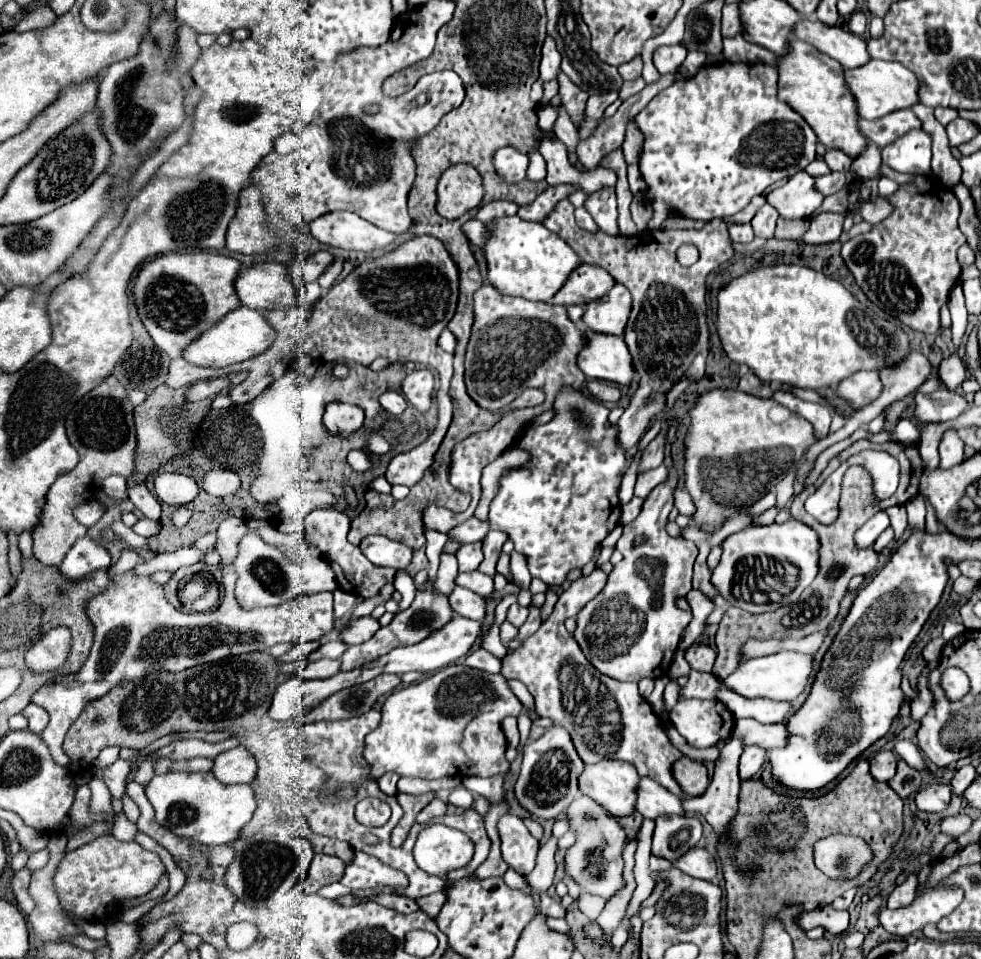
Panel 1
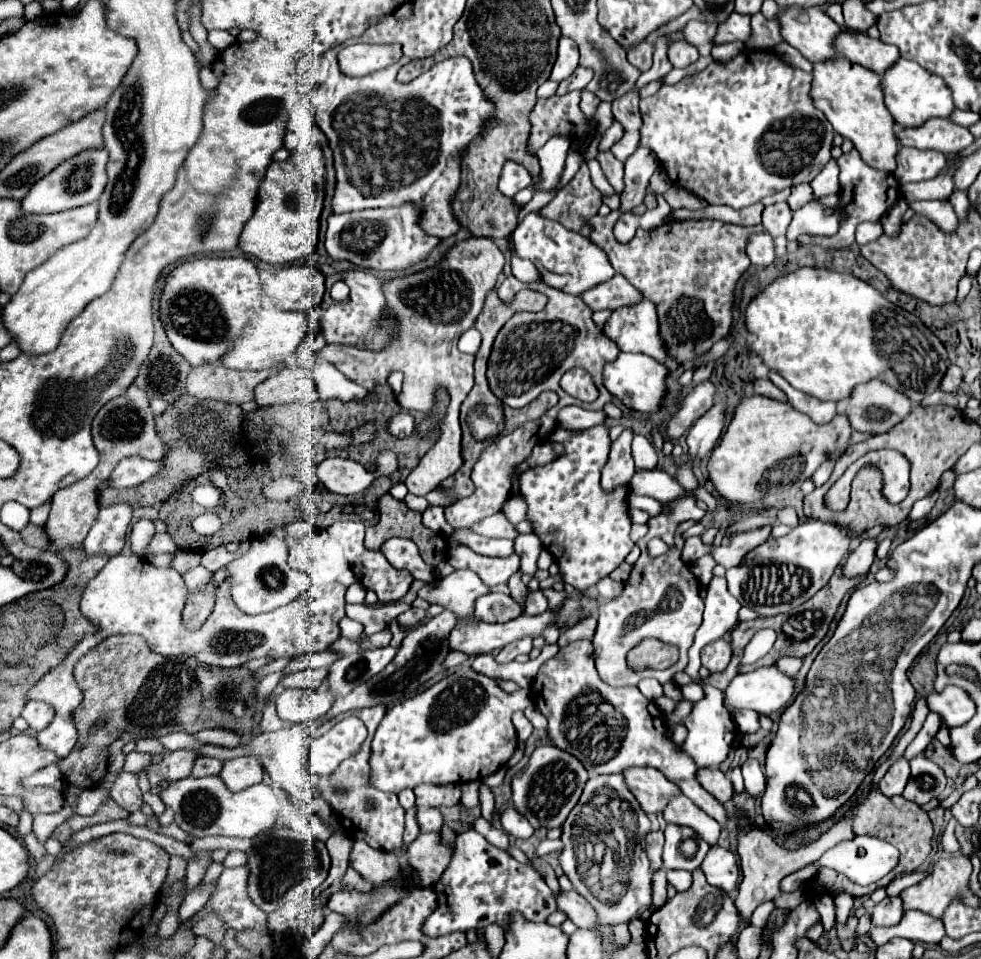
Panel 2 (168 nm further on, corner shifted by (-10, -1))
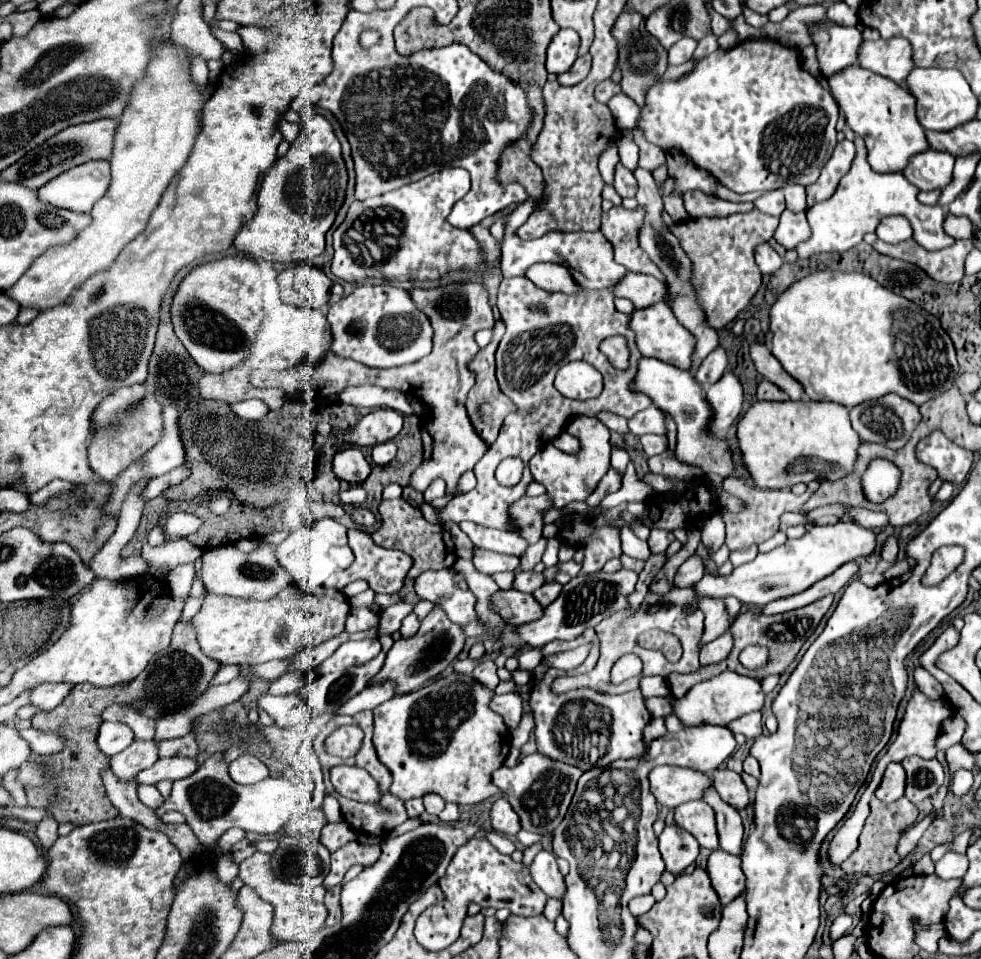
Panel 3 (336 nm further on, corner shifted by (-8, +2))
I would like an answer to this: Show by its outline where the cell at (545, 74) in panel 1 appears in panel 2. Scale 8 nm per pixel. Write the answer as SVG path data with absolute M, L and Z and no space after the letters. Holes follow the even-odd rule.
M561 37L559 39L559 55L553 65L551 79L557 83L567 79L577 69L577 61L579 61L577 43L573 43L573 39L569 39L569 37Z

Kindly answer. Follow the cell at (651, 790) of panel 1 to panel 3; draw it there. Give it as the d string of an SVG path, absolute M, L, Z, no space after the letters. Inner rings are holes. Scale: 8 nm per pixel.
M695 800L675 808L675 824L689 834L693 834L701 848L715 850L719 848L717 828L715 828L715 814L709 804Z

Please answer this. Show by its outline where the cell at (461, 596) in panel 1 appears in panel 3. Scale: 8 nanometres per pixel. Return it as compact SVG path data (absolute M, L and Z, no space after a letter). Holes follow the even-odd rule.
M499 590L499 592L495 592L489 598L489 606L509 626L519 626L519 624L537 620L543 614L543 608L533 600L533 596L519 592L519 590Z

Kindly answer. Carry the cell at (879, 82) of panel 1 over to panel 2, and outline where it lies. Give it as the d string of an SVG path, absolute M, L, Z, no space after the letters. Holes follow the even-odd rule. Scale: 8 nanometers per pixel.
M899 59L889 71L883 75L883 93L885 93L885 105L895 117L897 125L901 127L921 127L931 117L943 117L947 119L955 105L951 99L951 91L945 85L945 81L939 75L933 75L925 69L921 69L915 61Z

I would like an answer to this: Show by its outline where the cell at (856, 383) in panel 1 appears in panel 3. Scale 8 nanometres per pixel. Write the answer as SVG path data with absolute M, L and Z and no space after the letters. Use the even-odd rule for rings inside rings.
M887 394L887 396L881 396L879 400L861 402L861 404L853 406L849 410L849 414L851 414L851 426L859 434L861 440L877 442L877 444L883 444L883 446L895 448L895 450L901 448L909 440L915 424L919 422L919 408L915 404L911 404L909 400L903 400L897 394Z

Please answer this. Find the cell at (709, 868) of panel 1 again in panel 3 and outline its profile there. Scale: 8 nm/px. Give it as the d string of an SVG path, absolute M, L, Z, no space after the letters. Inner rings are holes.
M721 848L713 850L707 860L707 874L721 904L729 904L745 890L745 876L741 870L741 858Z

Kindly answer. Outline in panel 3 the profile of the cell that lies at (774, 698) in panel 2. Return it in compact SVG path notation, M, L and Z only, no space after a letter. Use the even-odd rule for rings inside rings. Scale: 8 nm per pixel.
M723 672L719 676L713 676L707 682L699 682L693 688L687 690L683 698L673 698L673 712L683 722L683 726L693 724L717 724L727 726L731 720L749 714L753 710L761 710L765 704L765 692L761 688L761 680L751 676L741 676L737 672Z

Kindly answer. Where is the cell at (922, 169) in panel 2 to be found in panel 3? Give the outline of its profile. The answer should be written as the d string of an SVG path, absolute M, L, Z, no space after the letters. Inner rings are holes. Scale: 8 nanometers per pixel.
M925 150L911 156L907 166L901 170L901 174L919 190L933 190L949 184L953 164L955 164L955 156L947 152Z

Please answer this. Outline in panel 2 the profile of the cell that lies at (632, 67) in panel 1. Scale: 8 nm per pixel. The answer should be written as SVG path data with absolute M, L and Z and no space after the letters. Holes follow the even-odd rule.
M645 41L627 51L627 61L643 73L643 71L649 71L649 67L653 65L651 55L653 55L653 43Z

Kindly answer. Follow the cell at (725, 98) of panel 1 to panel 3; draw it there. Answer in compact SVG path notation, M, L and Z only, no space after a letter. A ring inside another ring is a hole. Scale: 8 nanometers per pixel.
M745 40L741 44L737 44L731 50L717 50L711 56L699 60L699 64L683 74L677 80L661 80L659 84L655 84L649 94L645 96L645 106L641 108L639 120L637 120L637 128L643 132L643 136L653 142L655 146L663 148L663 150L675 150L683 156L687 156L697 168L709 172L711 176L715 176L723 186L727 186L729 190L737 192L737 194L745 194L745 192L767 192L767 190L777 190L777 188L785 188L789 184L813 184L819 178L821 168L827 164L827 160L831 158L831 152L835 150L835 124L839 118L839 108L831 96L829 90L821 88L819 82L803 70L801 62L799 62L799 52L795 48L787 48L781 44L775 44L771 40Z

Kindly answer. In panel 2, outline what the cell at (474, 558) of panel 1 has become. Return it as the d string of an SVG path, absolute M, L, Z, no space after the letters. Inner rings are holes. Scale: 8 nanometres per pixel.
M455 529L451 537L459 543L467 543L469 549L487 557L509 557L515 551L513 541L509 539L485 539L483 535L477 535L469 529Z

